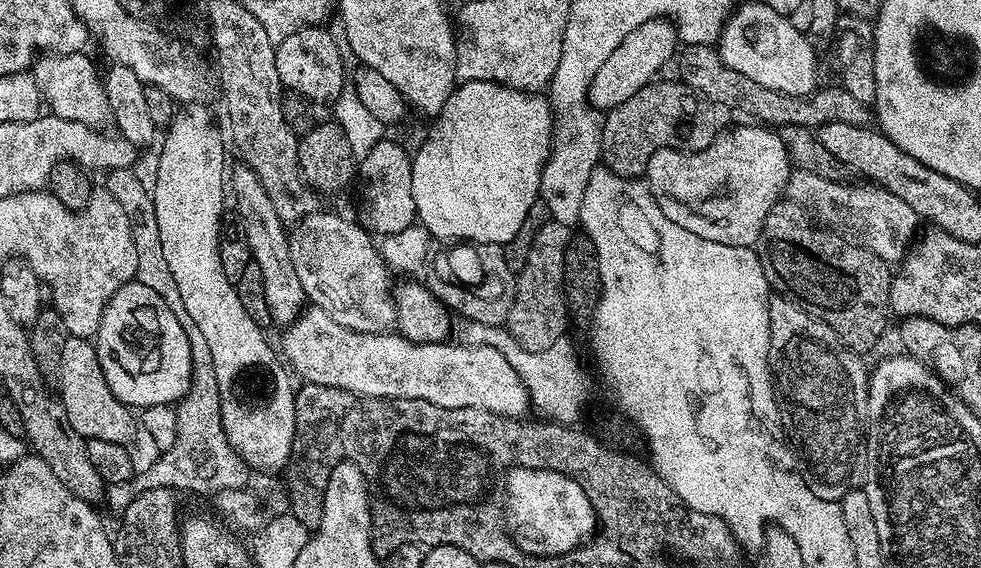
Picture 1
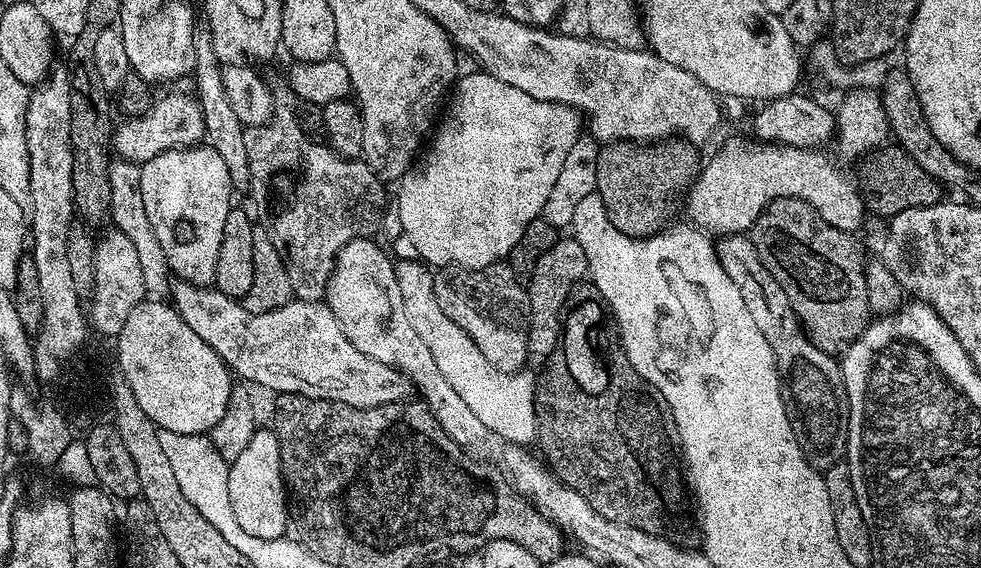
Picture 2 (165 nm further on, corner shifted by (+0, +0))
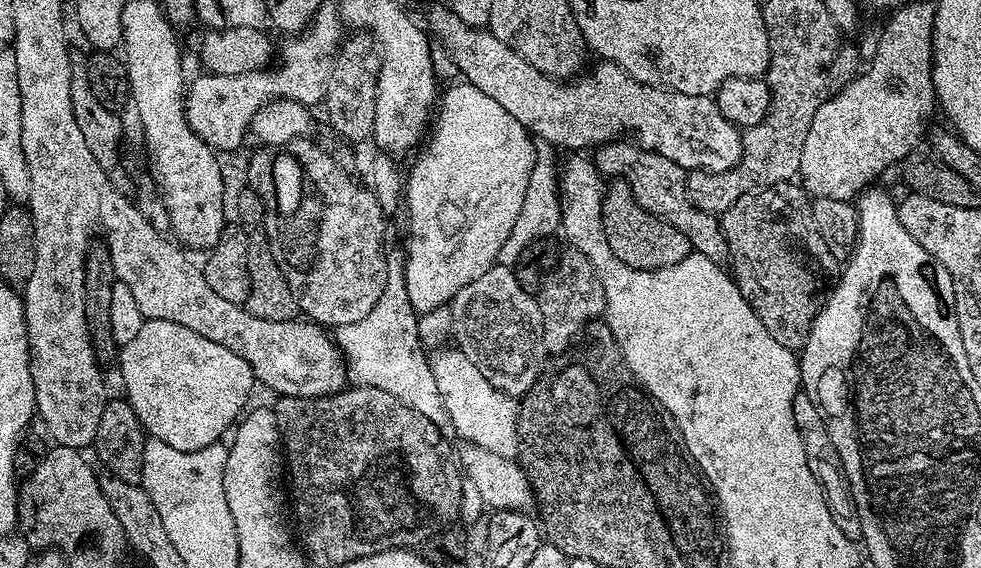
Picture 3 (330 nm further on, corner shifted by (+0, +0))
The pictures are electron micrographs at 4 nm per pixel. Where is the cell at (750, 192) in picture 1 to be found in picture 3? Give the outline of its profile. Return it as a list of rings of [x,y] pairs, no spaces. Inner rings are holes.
[[[909,2],[901,6],[884,28],[876,52],[871,53],[872,65],[865,67],[853,81],[836,95],[829,95],[818,106],[806,146],[802,146],[802,162],[798,173],[809,197],[855,201],[873,183],[875,176],[899,165],[911,152],[921,147],[920,139],[929,131],[932,111],[938,108],[932,77],[932,35],[936,5]]]

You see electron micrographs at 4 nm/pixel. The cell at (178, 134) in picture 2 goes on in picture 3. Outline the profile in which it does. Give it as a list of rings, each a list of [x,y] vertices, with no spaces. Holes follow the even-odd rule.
[[[324,2],[298,38],[285,39],[288,41],[281,48],[279,45],[275,66],[250,74],[199,74],[193,80],[191,77],[184,97],[184,118],[188,129],[217,153],[223,154],[234,151],[243,142],[244,135],[249,135],[253,122],[269,104],[278,100],[296,100],[309,106],[319,105],[324,98],[336,53],[340,51],[340,28],[339,7],[335,3]]]

